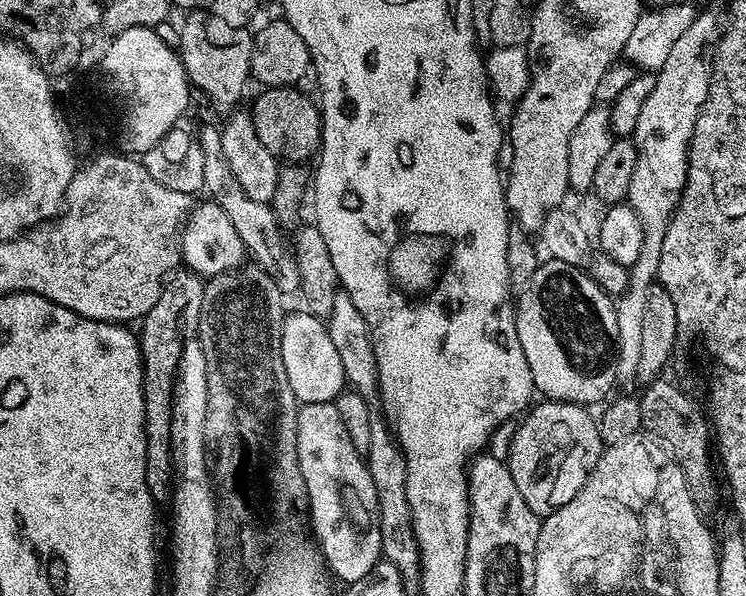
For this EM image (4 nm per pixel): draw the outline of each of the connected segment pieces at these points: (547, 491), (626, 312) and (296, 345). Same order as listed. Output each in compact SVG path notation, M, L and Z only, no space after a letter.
M545 399L544 404L533 403L519 417L517 433L510 444L509 456L506 461L514 483L518 486L522 498L526 498L526 506L534 510L541 518L548 516L554 510L566 506L578 490L588 481L589 474L594 470L598 458L604 453L606 445L600 440L597 417L591 416L589 409L583 404L567 404L565 400Z
M697 11L693 22L681 35L678 42L671 47L666 62L655 73L654 90L650 90L650 98L642 106L638 114L638 126L634 133L638 162L634 166L634 178L630 178L630 190L627 203L638 214L642 222L644 237L642 238L642 254L638 254L638 262L634 262L628 273L628 289L615 297L616 317L618 318L618 342L616 343L616 378L617 381L636 380L638 357L642 350L642 313L646 310L646 294L650 286L657 283L658 262L662 258L662 238L666 238L668 223L676 212L680 202L680 193L684 191L684 184L688 181L688 145L692 142L696 119L700 116L702 106L708 101L708 91L712 81L712 60L710 53L714 45L721 39L720 20L712 12Z
M285 315L282 326L282 366L286 366L286 378L290 378L290 390L294 390L300 404L335 401L339 392L345 391L346 381L342 370L342 358L330 342L325 321L315 316Z

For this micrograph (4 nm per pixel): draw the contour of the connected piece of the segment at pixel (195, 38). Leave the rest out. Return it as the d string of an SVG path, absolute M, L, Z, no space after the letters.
M189 12L183 18L185 20L180 28L178 55L184 64L184 72L188 75L191 87L201 88L218 107L235 109L240 91L250 81L253 33L248 28L230 26L230 22L222 22L222 18L214 18L214 14L205 12Z

